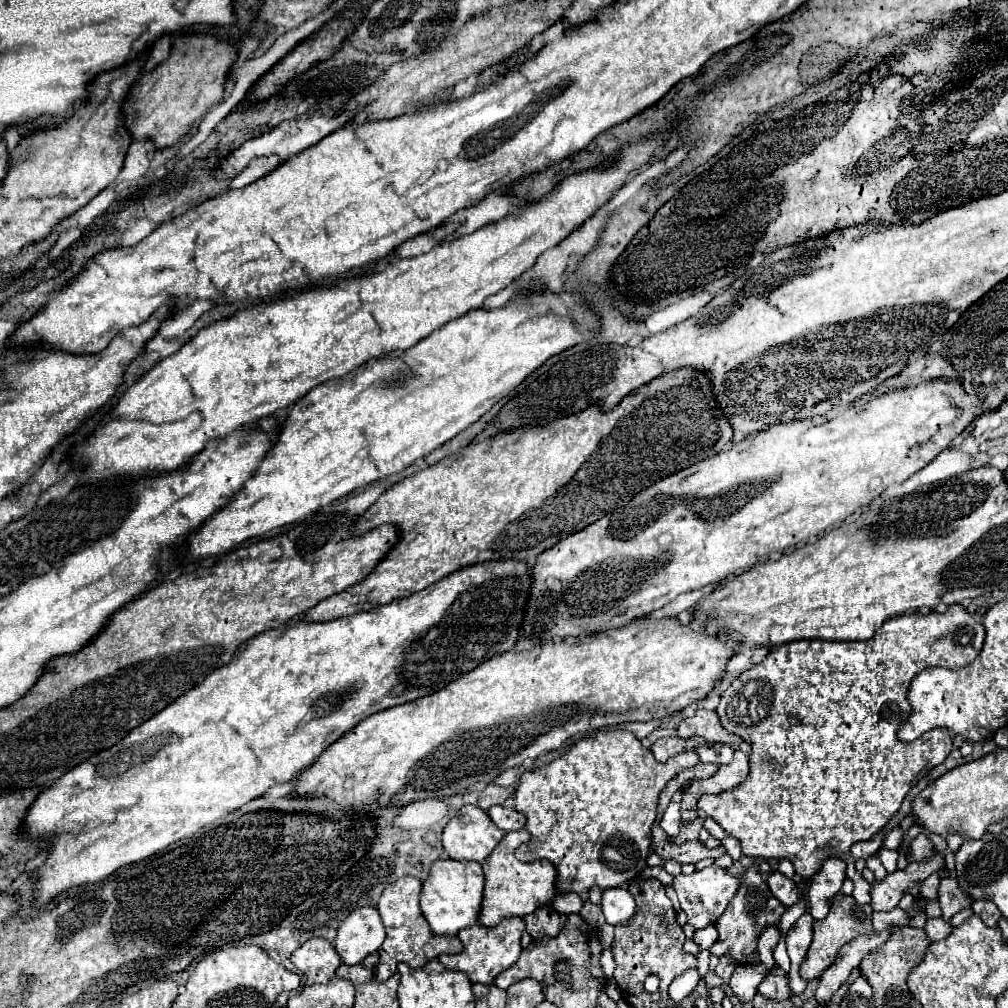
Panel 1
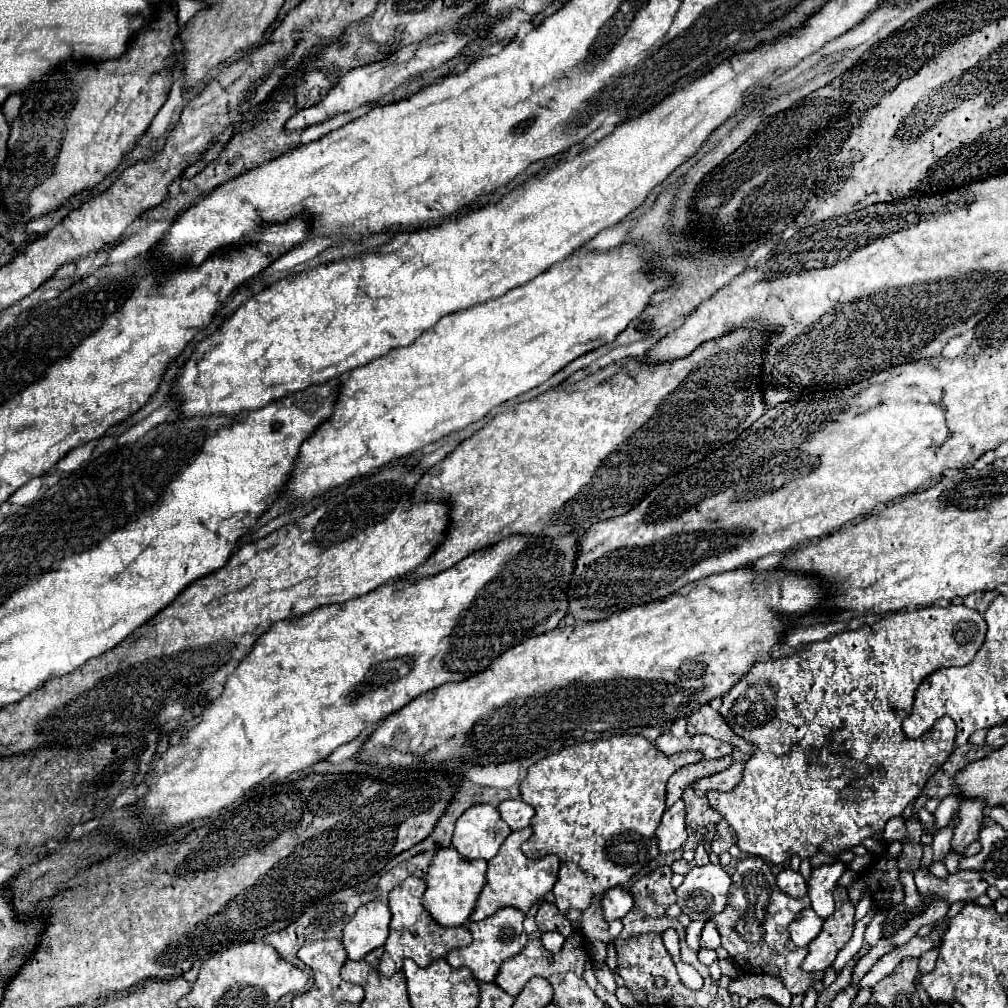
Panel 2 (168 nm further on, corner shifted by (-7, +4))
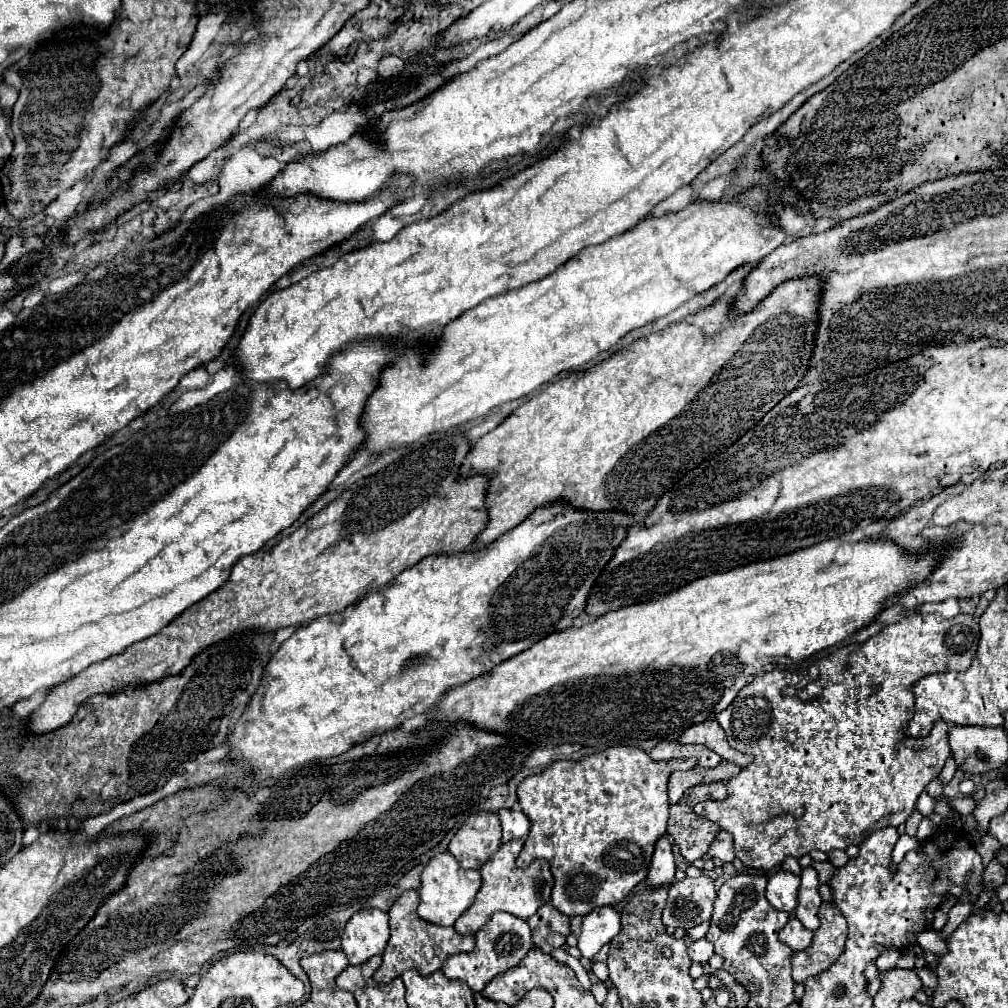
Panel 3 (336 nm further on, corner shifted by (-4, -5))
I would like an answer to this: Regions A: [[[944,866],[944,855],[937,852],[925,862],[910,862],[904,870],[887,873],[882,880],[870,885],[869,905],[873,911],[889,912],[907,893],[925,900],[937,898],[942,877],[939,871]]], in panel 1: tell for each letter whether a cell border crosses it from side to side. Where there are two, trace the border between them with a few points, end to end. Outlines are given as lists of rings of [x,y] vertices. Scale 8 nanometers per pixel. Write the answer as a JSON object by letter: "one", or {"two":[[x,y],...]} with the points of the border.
{"A":{"two":[[938,872],[932,873],[920,885],[918,896]]}}

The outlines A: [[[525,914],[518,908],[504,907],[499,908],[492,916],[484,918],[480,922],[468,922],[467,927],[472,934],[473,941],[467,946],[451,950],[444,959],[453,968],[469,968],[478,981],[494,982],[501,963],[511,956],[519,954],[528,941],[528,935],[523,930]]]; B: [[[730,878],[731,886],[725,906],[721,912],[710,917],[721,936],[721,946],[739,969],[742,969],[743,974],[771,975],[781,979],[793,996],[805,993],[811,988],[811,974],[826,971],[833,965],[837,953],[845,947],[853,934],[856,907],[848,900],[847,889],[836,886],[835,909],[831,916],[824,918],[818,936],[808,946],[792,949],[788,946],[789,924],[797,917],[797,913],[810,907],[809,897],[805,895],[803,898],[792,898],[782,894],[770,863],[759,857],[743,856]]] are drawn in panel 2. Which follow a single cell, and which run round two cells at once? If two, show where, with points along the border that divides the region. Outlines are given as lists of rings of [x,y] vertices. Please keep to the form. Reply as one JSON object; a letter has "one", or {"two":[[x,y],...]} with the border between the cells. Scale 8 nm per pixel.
{"A":"one","B":{"two":[[806,946],[807,951],[799,966],[803,971],[810,974]]}}

